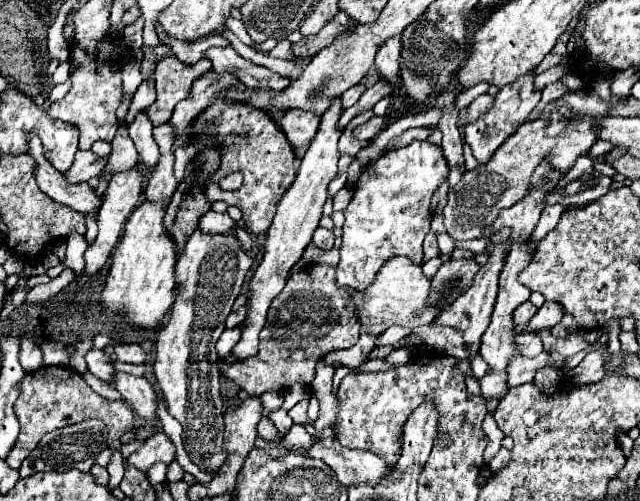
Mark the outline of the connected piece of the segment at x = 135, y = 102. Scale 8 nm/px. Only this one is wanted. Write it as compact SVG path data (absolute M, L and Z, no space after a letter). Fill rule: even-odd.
M144 79L141 86L134 94L128 115L126 115L126 119L124 119L124 125L122 125L122 127L124 127L124 129L128 129L128 127L132 125L132 121L134 121L134 115L136 115L139 110L147 108L153 104L155 100L156 89L154 79Z

